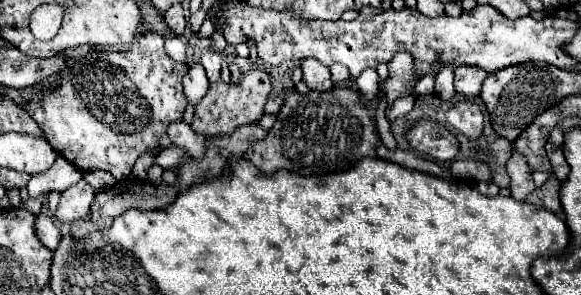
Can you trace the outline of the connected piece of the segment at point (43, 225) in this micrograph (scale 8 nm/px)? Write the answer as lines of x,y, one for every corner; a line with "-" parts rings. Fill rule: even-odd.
44,214
36,216
36,234
44,242
44,246
50,250
56,250
56,246
60,244
60,238
62,238
54,220
50,216
44,216

